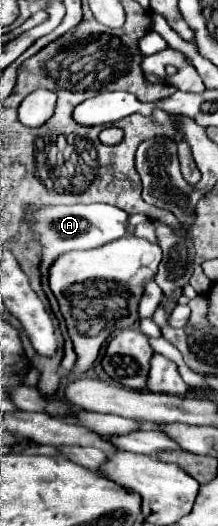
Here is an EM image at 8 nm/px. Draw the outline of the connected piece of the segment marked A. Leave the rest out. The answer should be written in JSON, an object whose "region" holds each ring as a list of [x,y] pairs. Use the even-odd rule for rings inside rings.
{"region":[[[91,203],[91,205],[49,205],[49,207],[37,207],[33,209],[33,215],[27,219],[29,229],[37,237],[41,245],[41,283],[43,289],[47,287],[47,269],[53,259],[57,259],[61,253],[73,251],[73,249],[95,249],[99,245],[105,245],[109,241],[115,241],[125,235],[125,223],[127,213],[105,203]]]}

